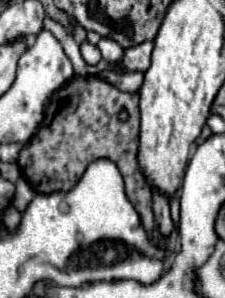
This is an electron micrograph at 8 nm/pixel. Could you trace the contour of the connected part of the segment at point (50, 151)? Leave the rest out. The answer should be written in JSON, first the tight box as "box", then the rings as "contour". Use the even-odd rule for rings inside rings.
{"box":[19,75,153,235],"contour":[[[73,75],[63,87],[59,87],[47,101],[45,117],[31,137],[29,145],[19,151],[19,167],[23,177],[37,193],[69,191],[75,187],[83,175],[85,163],[97,159],[113,161],[123,179],[127,199],[133,203],[141,217],[141,225],[151,235],[153,233],[153,211],[151,211],[151,187],[147,185],[139,165],[139,93],[119,91],[115,85],[107,83],[99,75]],[[119,109],[129,111],[127,121],[119,121]]]}

